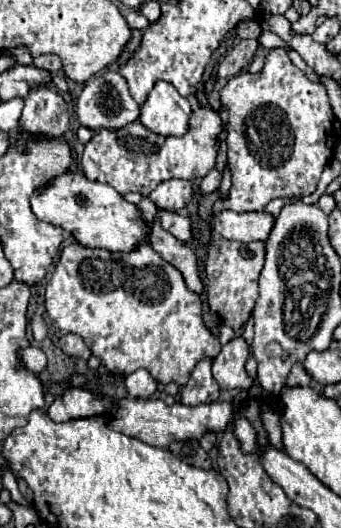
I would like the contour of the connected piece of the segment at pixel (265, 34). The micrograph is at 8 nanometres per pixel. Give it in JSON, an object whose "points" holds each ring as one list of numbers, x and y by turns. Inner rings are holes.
{"points":[[263,30,263,32,261,32,261,36,259,36,259,40,261,40,261,44,263,44,265,48,269,48,269,50,271,50,271,48,291,50,291,48,289,48,289,46,287,46,279,36,277,36,277,34,271,34,269,30]]}

